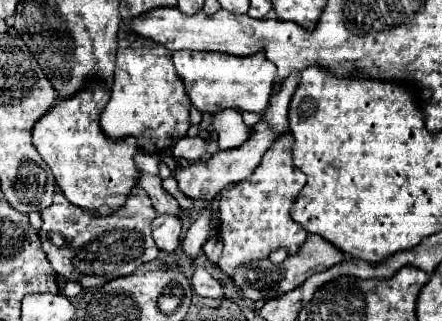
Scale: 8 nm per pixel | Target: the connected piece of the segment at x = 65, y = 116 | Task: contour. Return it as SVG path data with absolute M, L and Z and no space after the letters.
M89 80L87 86L73 96L57 98L33 126L33 144L53 170L55 182L65 192L67 200L75 206L95 210L97 214L111 214L119 208L139 176L133 164L137 140L133 136L113 140L101 130L99 116L107 100L109 90L105 82Z

